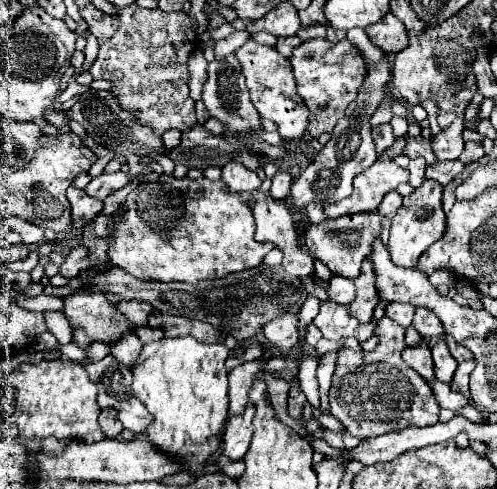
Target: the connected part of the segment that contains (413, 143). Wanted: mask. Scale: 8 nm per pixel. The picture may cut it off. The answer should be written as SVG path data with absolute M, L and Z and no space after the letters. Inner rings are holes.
M417 136L417 138L409 138L407 140L407 146L403 150L409 158L425 158L427 164L435 164L437 162L437 156L431 148L431 138L423 138L423 136Z

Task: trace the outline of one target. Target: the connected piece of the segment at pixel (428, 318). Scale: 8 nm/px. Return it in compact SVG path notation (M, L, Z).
M419 306L415 310L413 316L413 328L421 334L421 338L431 344L433 340L439 340L443 336L443 324L439 322L439 318L435 316L433 310L427 310L423 306Z

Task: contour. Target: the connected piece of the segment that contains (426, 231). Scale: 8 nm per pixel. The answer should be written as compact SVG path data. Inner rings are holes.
M425 180L411 196L403 198L403 206L391 220L391 236L389 236L389 254L397 266L413 268L417 258L443 236L445 230L445 214L441 210L443 186L435 180Z

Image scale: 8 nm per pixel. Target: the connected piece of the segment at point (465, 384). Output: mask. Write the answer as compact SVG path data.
M461 362L453 374L453 380L451 380L451 390L463 394L463 396L469 396L469 374L471 370L475 368L475 362Z

